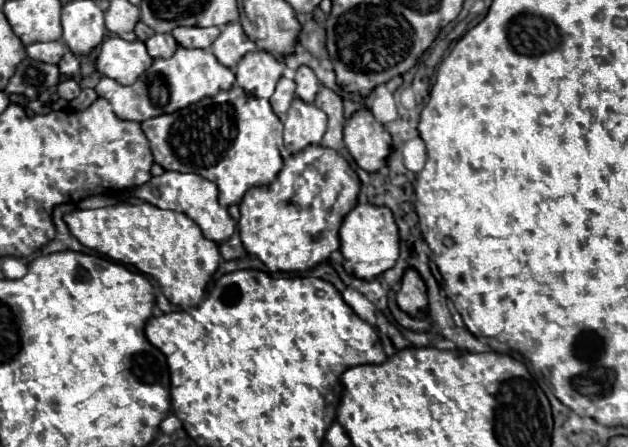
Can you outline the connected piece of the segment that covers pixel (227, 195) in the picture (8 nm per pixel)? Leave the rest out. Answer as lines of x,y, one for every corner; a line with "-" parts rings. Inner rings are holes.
233,86
225,92
219,92
211,98
203,98
197,104
191,104
175,114
163,114
151,120
145,120
141,124
149,144
151,152
157,164
161,164
165,170
175,172
195,172
219,186
219,202
227,208
231,204
239,204
243,194
249,188
265,186
275,180
277,172
281,170
281,154
279,154
279,142
283,124
271,110
269,100
255,98
249,92
243,92
243,88

